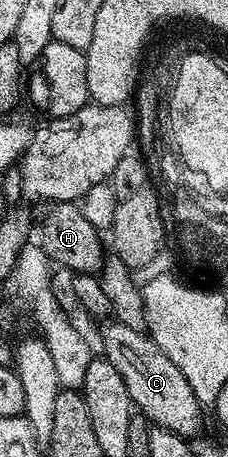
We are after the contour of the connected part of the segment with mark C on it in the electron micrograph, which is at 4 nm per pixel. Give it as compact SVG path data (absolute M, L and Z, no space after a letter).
M117 321L107 322L103 327L106 328L102 331L101 354L123 375L133 406L153 426L168 429L187 441L193 440L193 435L202 431L204 405L192 393L192 385L188 385L184 373L172 365L172 357L166 357L146 331L128 329L128 325Z

